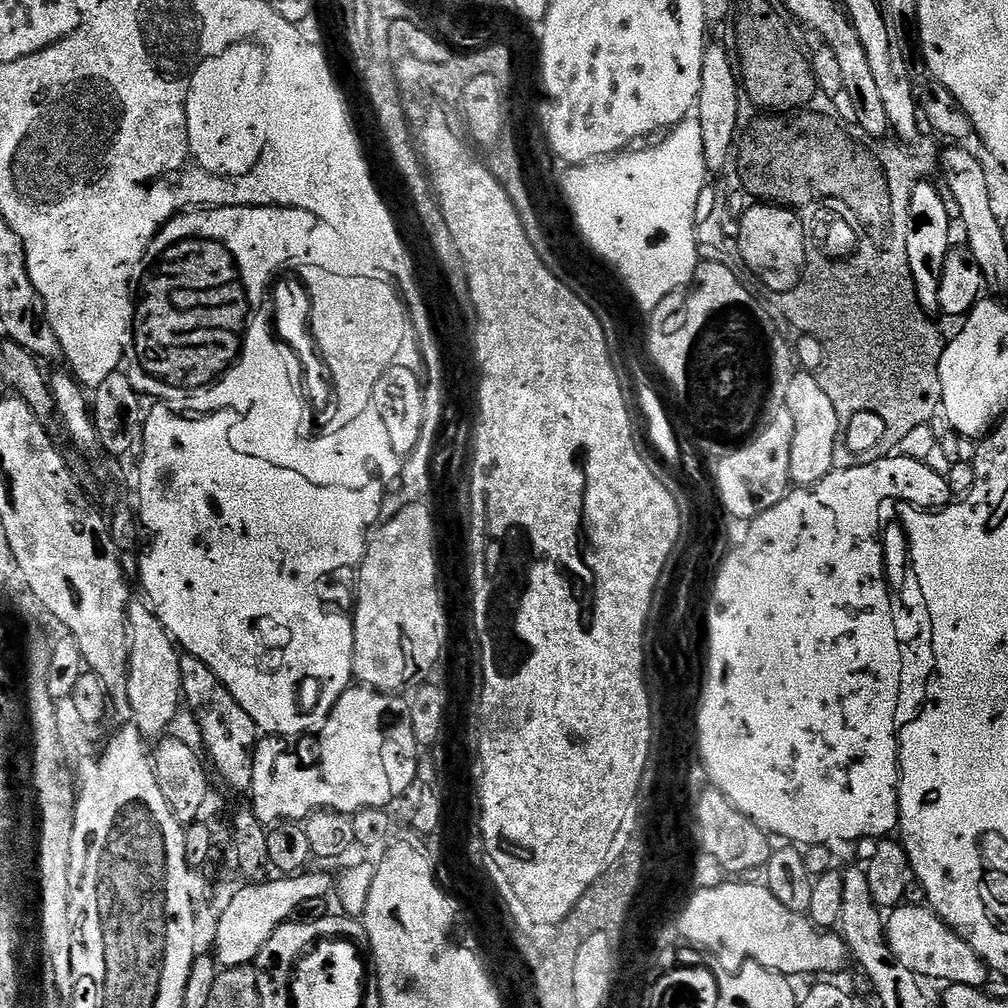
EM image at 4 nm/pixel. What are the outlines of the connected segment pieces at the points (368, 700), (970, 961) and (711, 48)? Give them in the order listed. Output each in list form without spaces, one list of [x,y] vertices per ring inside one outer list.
[[[349,686],[347,690],[338,698],[338,702],[333,706],[332,713],[328,715],[327,720],[324,721],[322,727],[319,729],[320,741],[316,744],[316,753],[312,756],[312,761],[307,764],[306,761],[300,760],[300,756],[296,752],[288,752],[288,748],[283,739],[280,738],[264,738],[257,743],[256,755],[252,757],[252,786],[250,789],[250,808],[256,813],[257,819],[264,826],[272,826],[277,822],[288,820],[297,820],[303,822],[317,810],[327,810],[329,812],[338,812],[341,814],[353,814],[355,812],[364,811],[367,808],[383,808],[387,809],[389,804],[394,802],[411,783],[417,780],[417,759],[418,759],[418,745],[414,738],[414,730],[412,723],[408,717],[407,703],[396,694],[389,694],[386,692],[377,692],[373,689],[363,686]]]
[[[899,905],[885,919],[885,936],[891,952],[921,979],[938,980],[941,984],[962,984],[971,988],[985,987],[990,969],[975,950],[932,911],[931,907]]]
[[[709,43],[704,49],[702,62],[702,86],[700,98],[694,109],[702,126],[702,146],[709,169],[723,169],[726,154],[734,148],[734,134],[738,122],[738,98],[740,85],[733,57],[720,44]]]

